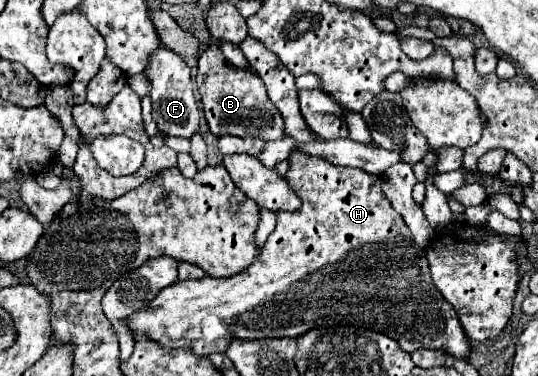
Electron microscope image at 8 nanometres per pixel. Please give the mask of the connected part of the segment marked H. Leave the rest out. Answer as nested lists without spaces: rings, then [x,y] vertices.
[[[292,152],[290,162],[286,180],[298,192],[302,208],[298,212],[278,212],[276,228],[252,266],[232,278],[204,276],[200,280],[176,282],[164,288],[148,308],[128,318],[132,334],[148,334],[154,342],[168,348],[190,344],[194,354],[210,356],[228,350],[232,338],[298,338],[320,326],[358,326],[394,338],[404,352],[418,348],[450,348],[452,356],[468,358],[470,344],[458,314],[434,286],[424,248],[418,248],[416,242],[412,242],[412,232],[404,226],[404,220],[390,206],[382,190],[378,190],[380,176],[360,168],[332,166],[328,160],[302,152]]]

